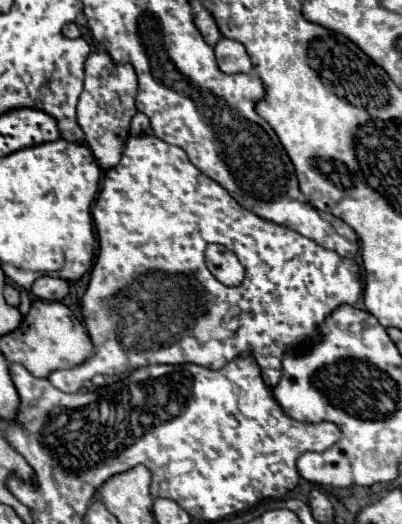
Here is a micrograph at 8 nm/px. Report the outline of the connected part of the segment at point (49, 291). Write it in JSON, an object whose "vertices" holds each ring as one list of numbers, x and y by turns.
{"vertices":[[39,277,33,287,31,293,37,299,43,301,61,301,67,293,69,293,69,283,63,279,53,279,53,277]]}

